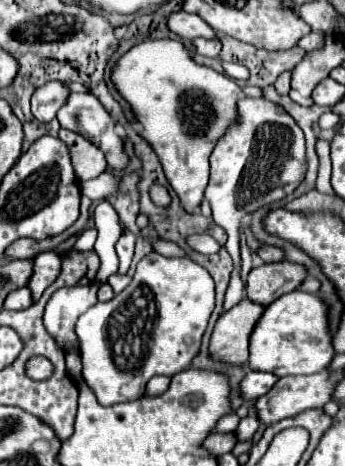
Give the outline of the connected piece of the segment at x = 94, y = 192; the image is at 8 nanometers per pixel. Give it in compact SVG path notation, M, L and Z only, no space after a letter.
M101 173L91 181L81 183L81 193L91 201L103 201L115 189L115 177L111 173Z

